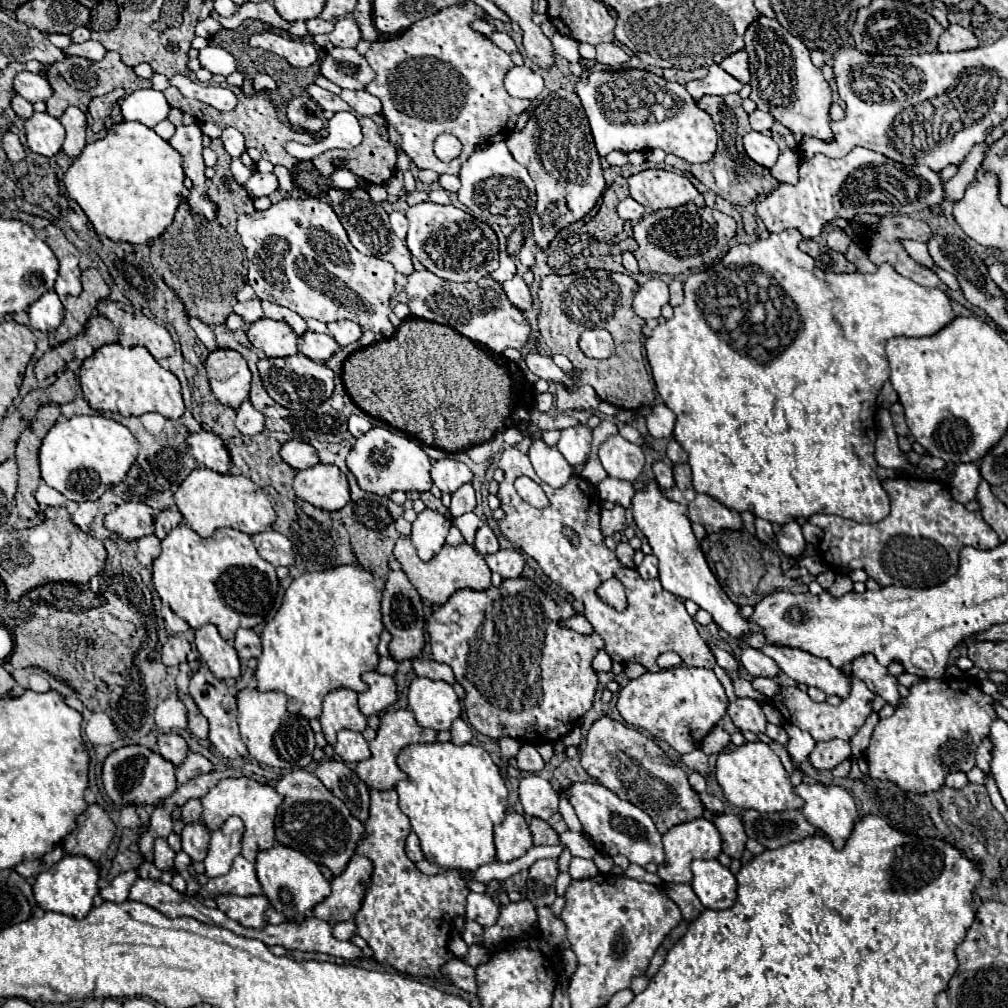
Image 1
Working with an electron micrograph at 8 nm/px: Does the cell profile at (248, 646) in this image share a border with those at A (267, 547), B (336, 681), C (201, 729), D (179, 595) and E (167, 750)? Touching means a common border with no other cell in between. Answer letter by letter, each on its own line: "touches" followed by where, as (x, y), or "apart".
A: apart
B: touches (261, 646)
C: apart
D: touches (238, 628)
E: apart

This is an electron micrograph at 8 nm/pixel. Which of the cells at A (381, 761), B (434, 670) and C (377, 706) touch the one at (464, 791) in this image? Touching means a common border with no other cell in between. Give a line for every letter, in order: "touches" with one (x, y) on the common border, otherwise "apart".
A: touches (398, 756)
B: apart
C: apart

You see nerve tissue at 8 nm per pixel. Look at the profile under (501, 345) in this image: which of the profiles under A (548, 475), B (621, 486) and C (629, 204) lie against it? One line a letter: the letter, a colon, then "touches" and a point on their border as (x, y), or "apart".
A: apart
B: apart
C: apart

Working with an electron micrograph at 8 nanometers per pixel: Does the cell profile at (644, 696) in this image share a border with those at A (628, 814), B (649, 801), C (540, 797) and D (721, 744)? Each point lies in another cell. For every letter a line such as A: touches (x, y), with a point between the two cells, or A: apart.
A: apart
B: touches (642, 731)
C: apart
D: touches (706, 735)

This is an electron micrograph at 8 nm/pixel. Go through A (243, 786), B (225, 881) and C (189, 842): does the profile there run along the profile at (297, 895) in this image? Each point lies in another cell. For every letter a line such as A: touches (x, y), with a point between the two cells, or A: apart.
A: touches (263, 850)
B: touches (257, 877)
C: apart

